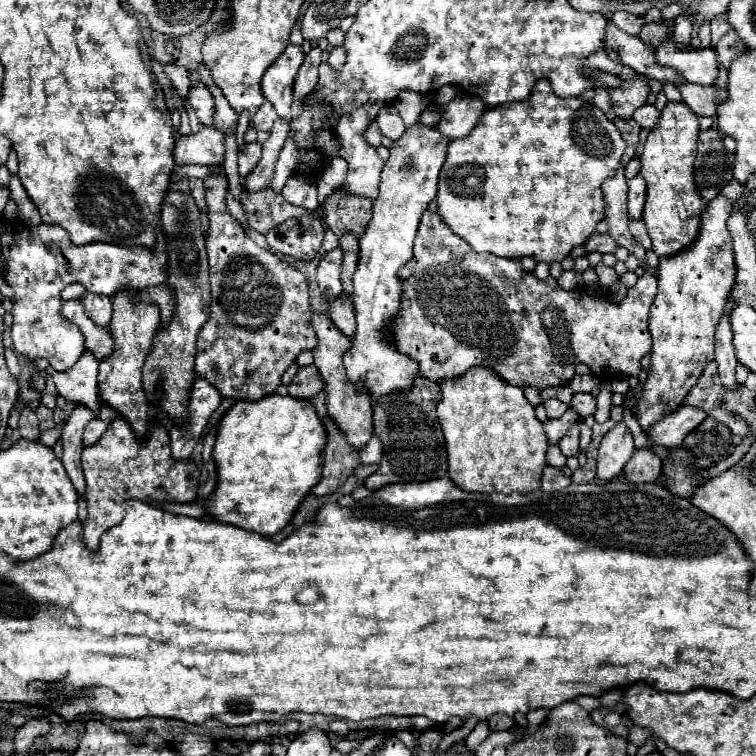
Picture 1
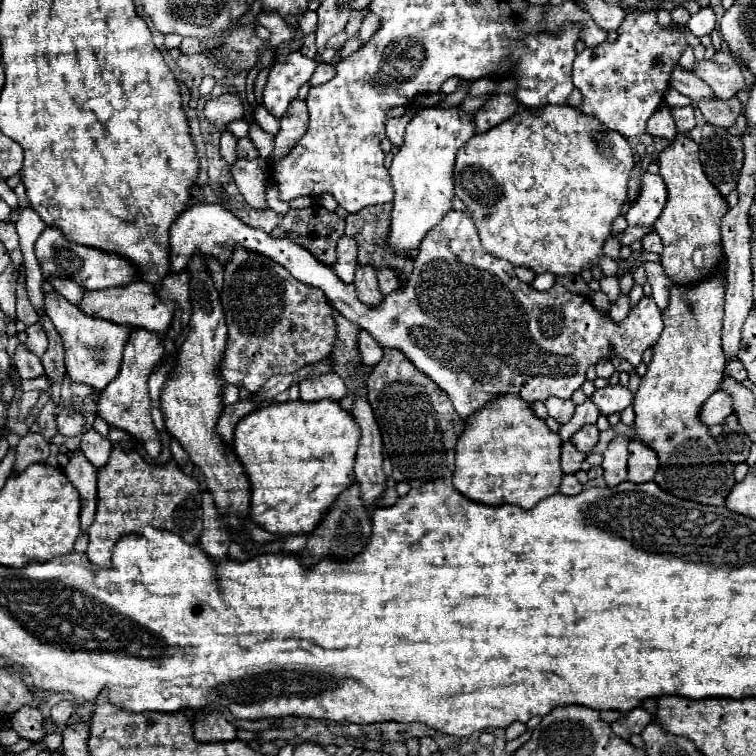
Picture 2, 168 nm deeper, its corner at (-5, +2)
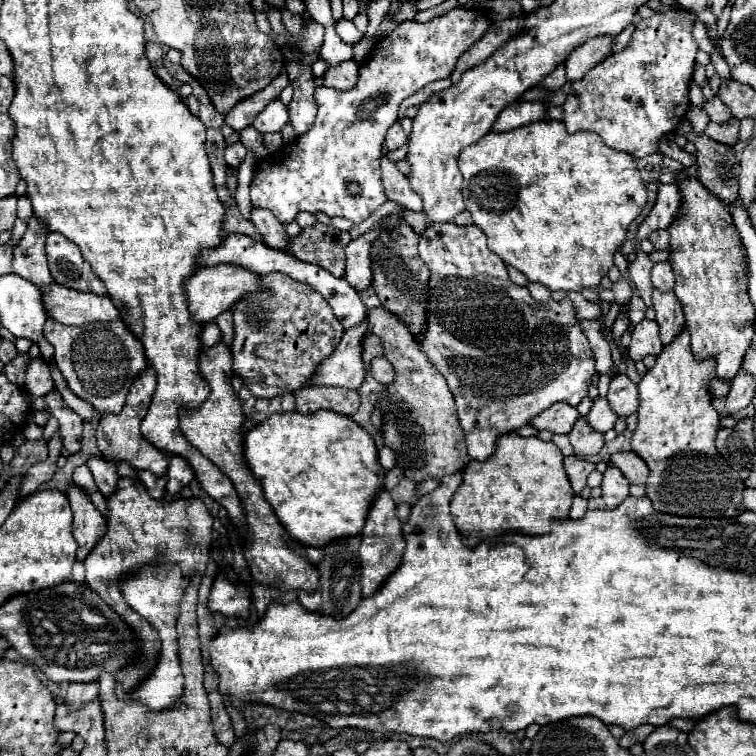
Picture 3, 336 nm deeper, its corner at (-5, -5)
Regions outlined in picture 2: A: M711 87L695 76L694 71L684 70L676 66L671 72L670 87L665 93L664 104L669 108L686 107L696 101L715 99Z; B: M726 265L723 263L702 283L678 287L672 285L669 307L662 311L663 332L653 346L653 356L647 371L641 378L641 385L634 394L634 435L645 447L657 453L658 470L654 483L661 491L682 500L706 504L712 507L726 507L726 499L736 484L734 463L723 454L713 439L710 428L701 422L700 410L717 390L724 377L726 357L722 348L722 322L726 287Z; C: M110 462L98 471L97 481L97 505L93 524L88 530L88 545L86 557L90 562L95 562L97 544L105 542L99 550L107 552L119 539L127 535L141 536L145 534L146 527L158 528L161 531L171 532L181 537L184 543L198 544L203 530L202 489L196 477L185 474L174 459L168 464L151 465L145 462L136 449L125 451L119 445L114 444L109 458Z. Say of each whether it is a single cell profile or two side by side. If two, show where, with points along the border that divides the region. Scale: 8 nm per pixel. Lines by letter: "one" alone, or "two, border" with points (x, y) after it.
A: two, border (670, 87), (686, 95), (693, 102)
B: one
C: one

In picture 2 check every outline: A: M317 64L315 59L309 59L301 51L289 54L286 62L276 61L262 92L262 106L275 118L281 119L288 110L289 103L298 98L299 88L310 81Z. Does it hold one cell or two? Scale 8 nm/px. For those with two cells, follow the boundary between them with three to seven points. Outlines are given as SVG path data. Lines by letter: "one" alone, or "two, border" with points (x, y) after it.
A: one

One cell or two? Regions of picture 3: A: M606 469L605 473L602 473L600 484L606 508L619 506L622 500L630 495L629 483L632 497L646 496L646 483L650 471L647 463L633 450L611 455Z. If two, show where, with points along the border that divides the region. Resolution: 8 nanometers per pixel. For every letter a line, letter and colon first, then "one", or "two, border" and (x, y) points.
A: two, border (609, 463), (612, 463), (620, 471), (628, 483)

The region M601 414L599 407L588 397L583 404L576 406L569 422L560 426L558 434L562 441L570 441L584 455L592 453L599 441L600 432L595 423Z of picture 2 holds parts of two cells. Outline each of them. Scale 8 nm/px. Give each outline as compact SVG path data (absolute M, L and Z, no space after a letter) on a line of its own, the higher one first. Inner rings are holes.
M588 397L583 404L576 406L576 410L569 422L560 426L558 434L562 441L570 441L574 432L579 431L581 427L587 424L595 424L601 414L599 407L595 405L591 397Z
M587 424L574 432L570 442L575 445L575 449L582 452L584 455L592 453L592 448L599 441L600 432L595 424Z

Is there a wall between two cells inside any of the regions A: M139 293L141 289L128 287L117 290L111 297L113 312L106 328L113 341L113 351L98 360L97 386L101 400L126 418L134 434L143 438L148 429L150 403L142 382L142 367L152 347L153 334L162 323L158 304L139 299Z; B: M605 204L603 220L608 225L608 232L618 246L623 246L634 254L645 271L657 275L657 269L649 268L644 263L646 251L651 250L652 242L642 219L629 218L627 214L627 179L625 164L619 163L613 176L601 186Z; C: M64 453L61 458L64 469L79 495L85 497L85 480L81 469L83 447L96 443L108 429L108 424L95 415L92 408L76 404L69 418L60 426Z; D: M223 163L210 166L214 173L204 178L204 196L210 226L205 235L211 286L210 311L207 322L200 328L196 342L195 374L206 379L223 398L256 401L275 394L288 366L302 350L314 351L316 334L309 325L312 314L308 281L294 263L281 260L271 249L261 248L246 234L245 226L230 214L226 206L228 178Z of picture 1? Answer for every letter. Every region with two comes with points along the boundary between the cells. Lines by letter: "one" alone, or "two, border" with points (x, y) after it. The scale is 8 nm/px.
A: one
B: two, border (629, 218), (627, 220), (629, 233), (646, 250)
C: two, border (95, 415), (82, 430), (84, 446)
D: one

